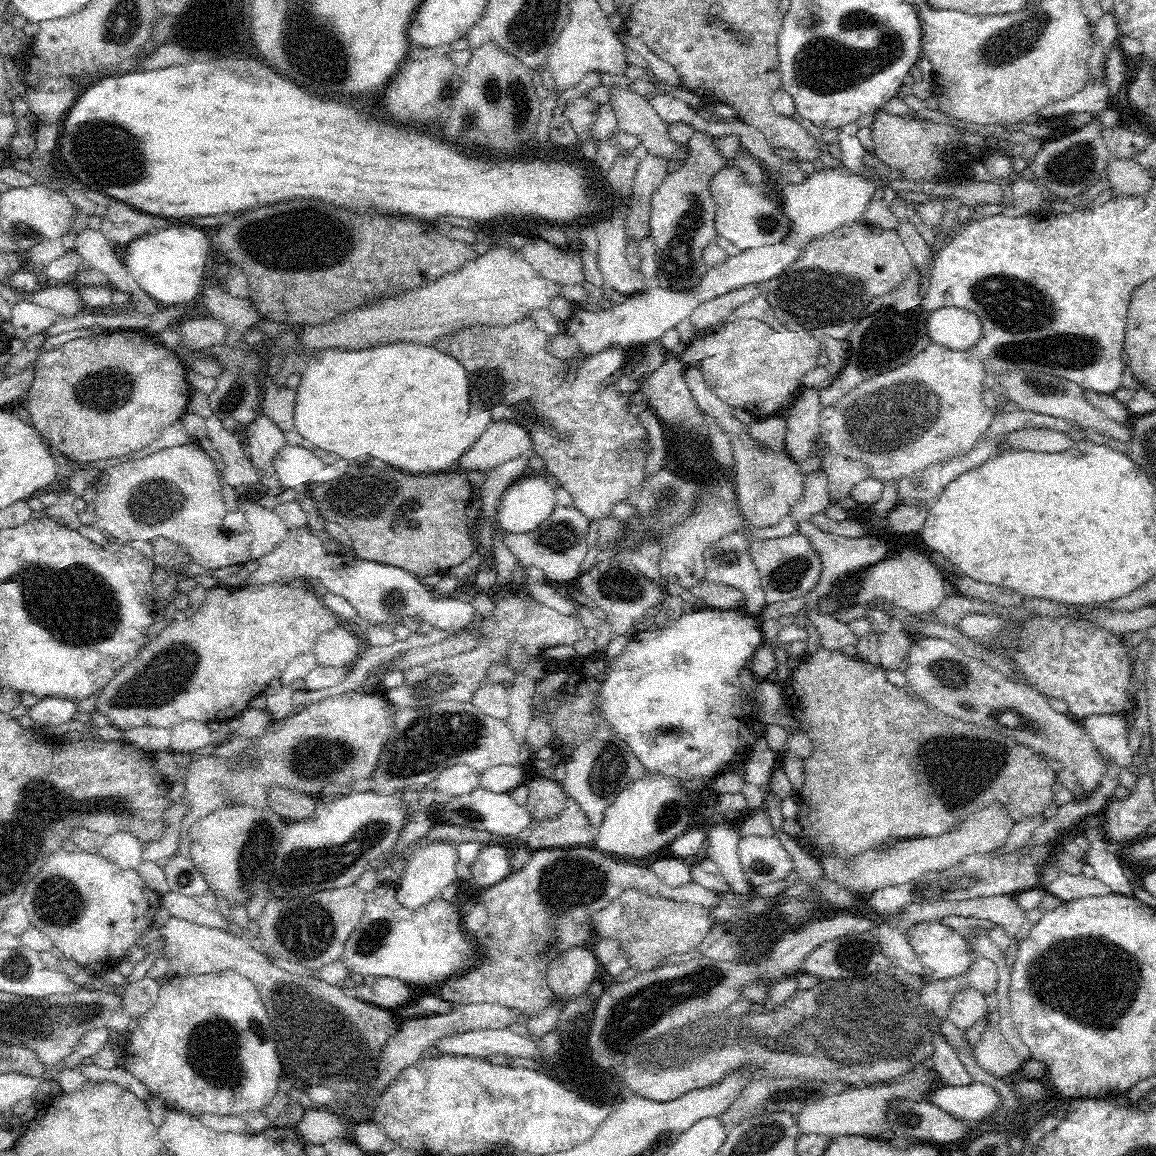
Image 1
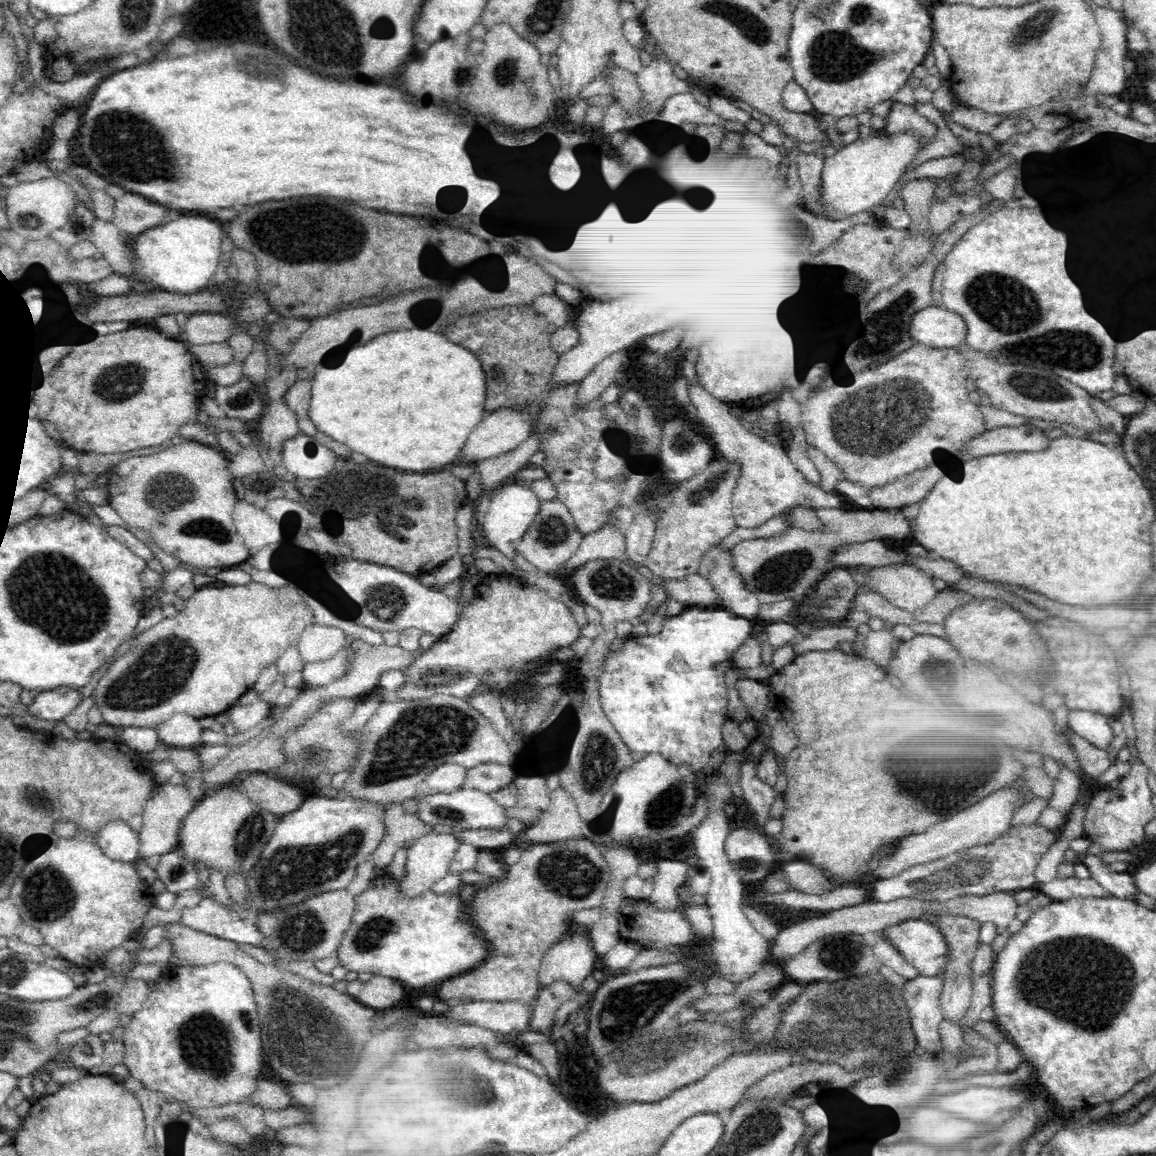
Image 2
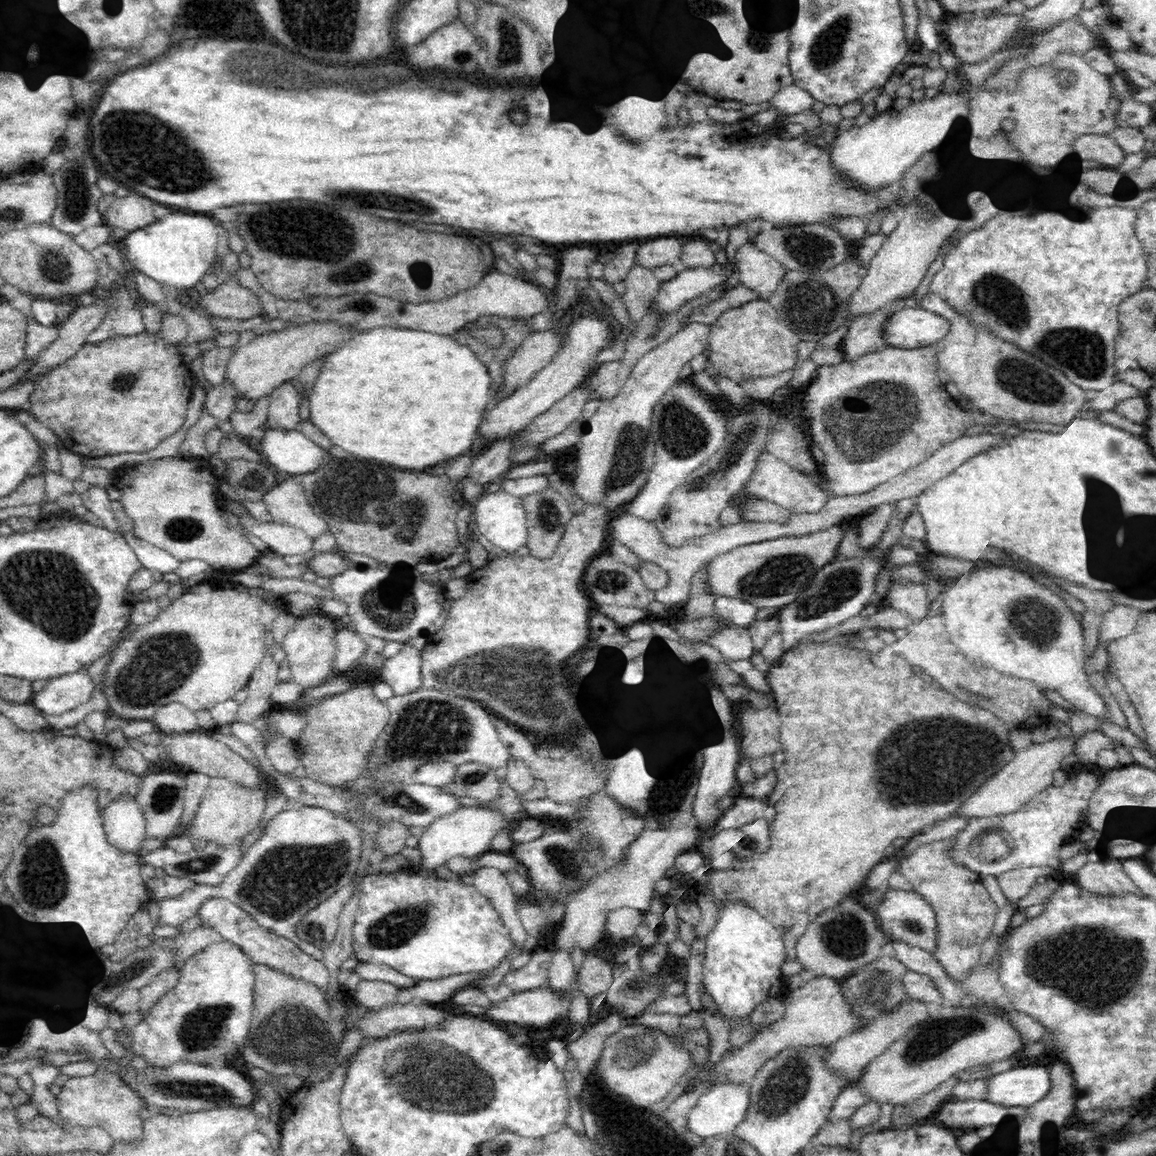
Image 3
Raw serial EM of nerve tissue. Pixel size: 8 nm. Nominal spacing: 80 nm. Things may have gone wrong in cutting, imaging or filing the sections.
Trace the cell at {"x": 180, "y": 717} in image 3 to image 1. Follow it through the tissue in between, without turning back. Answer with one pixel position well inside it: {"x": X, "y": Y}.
{"x": 186, "y": 736}

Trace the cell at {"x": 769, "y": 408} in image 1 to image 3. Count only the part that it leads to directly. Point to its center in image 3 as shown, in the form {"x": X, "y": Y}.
{"x": 750, "y": 341}

